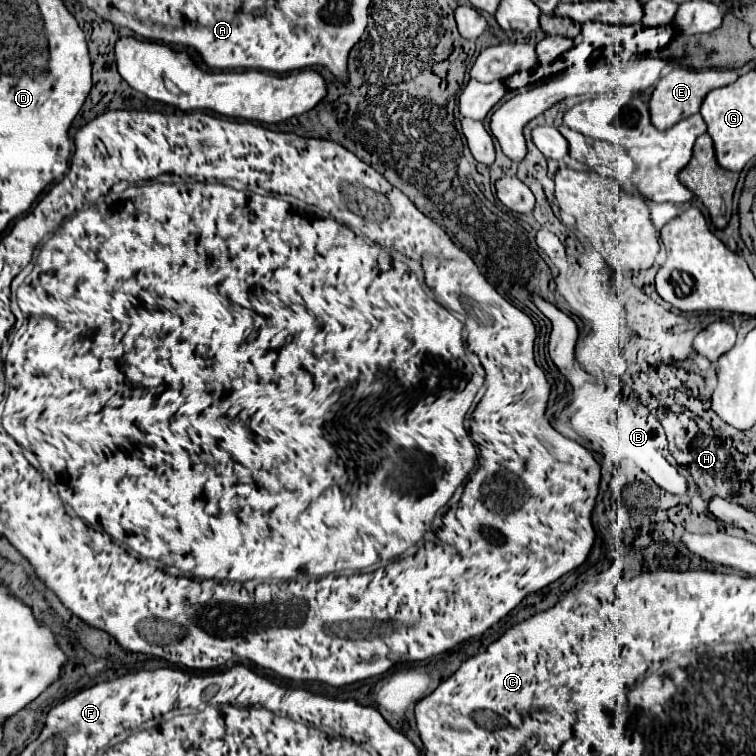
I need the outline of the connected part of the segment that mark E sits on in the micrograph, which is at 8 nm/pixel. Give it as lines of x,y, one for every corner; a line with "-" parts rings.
674,68
668,72
664,78
658,80
652,98
650,98
650,114
652,114
652,124
658,130
668,130
680,120
700,112
700,104
704,96
720,86
728,86
738,78
734,70
688,70
688,68

